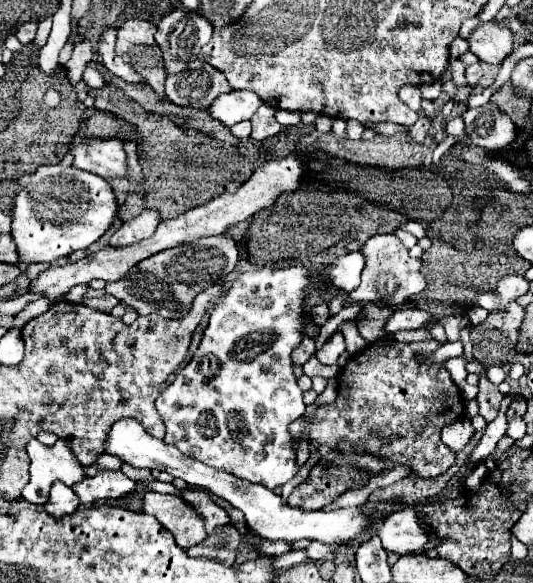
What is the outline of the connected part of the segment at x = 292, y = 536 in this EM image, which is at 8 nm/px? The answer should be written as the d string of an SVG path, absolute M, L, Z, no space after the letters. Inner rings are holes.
M122 418L118 422L112 424L112 428L108 430L108 436L104 440L104 452L118 456L122 462L134 466L134 468L150 468L150 470L160 470L160 472L168 472L174 478L182 478L188 486L196 486L200 490L212 492L224 500L228 500L234 508L244 512L246 524L260 534L262 538L268 540L286 540L286 542L296 542L302 538L310 538L310 540L320 540L326 544L334 544L336 548L334 552L338 552L342 546L346 544L356 544L360 538L366 536L368 528L374 528L372 522L368 522L366 518L376 520L380 514L384 514L386 510L390 510L388 506L384 506L382 510L374 510L370 506L364 508L336 508L330 512L322 512L322 510L312 510L312 512L304 512L300 508L290 508L288 504L282 502L280 494L274 494L272 490L260 486L260 484L252 484L248 480L240 480L228 472L210 468L198 460L192 460L188 456L184 456L176 446L166 444L160 438L150 436L144 426L138 420L132 418Z

